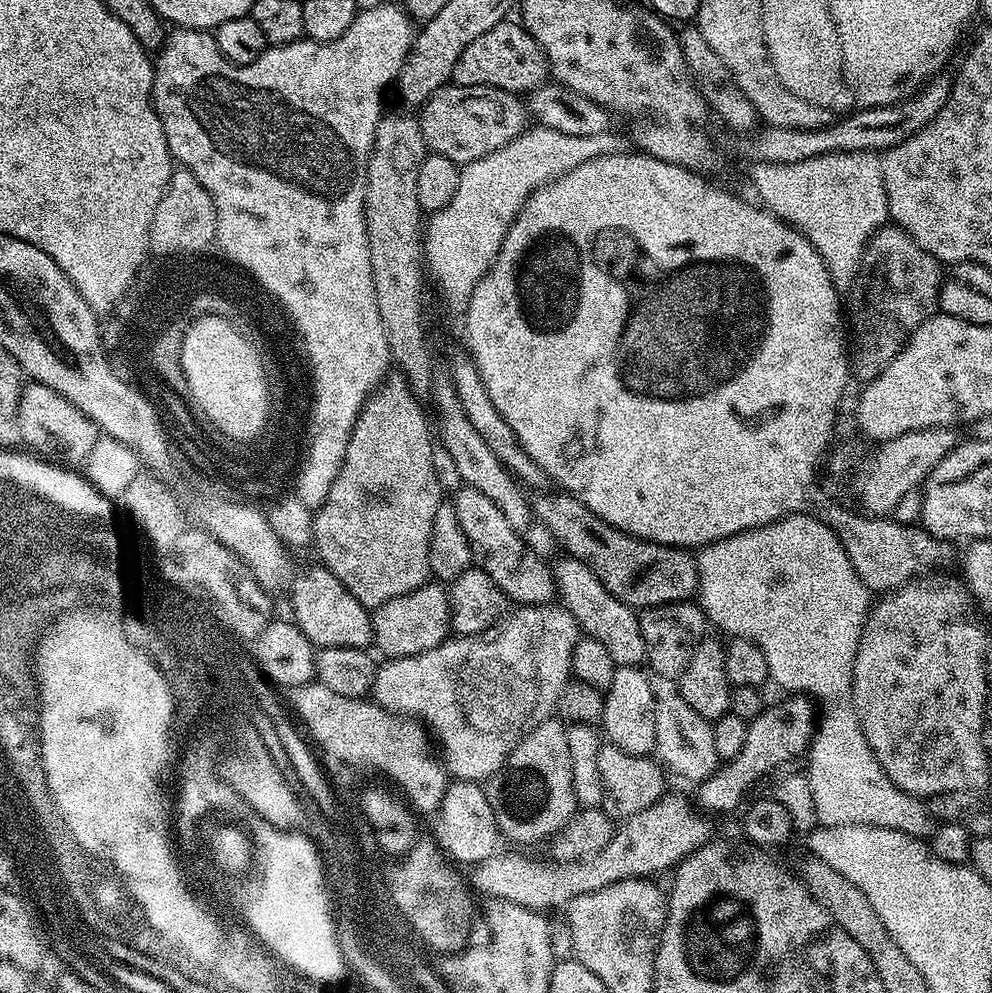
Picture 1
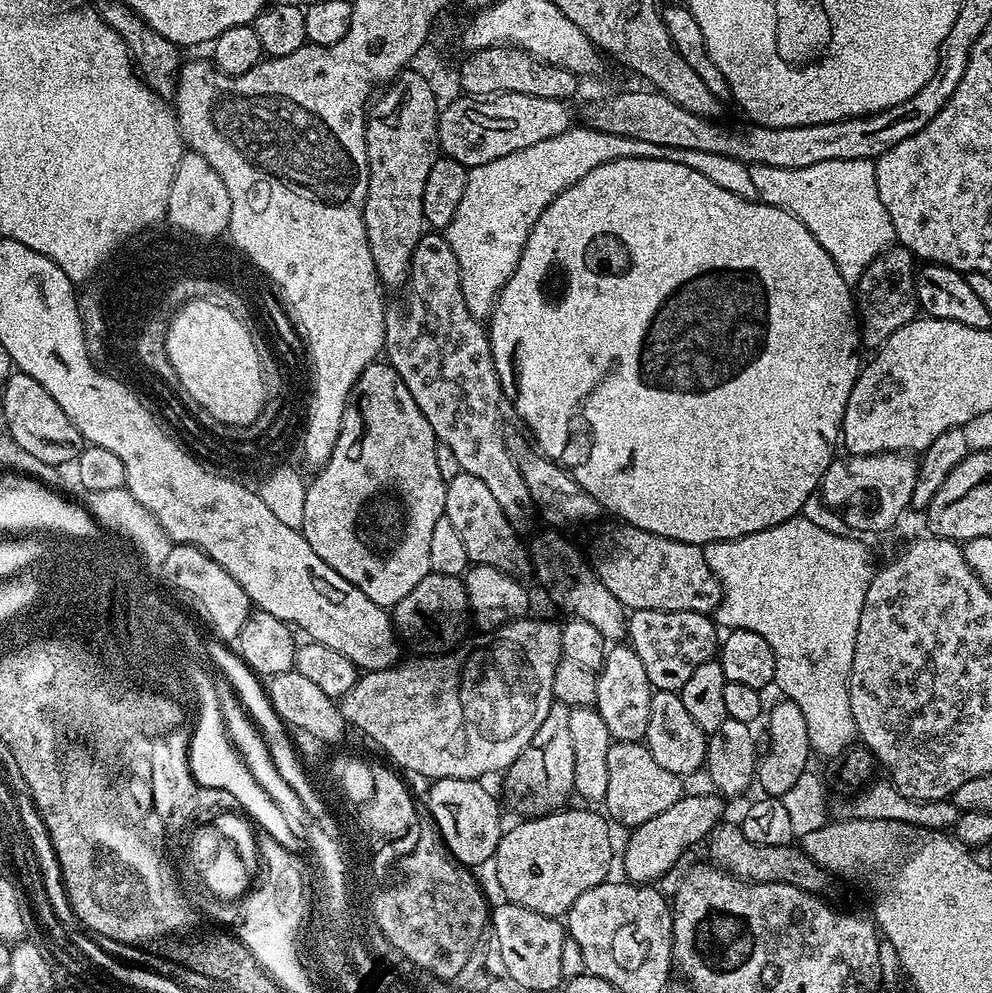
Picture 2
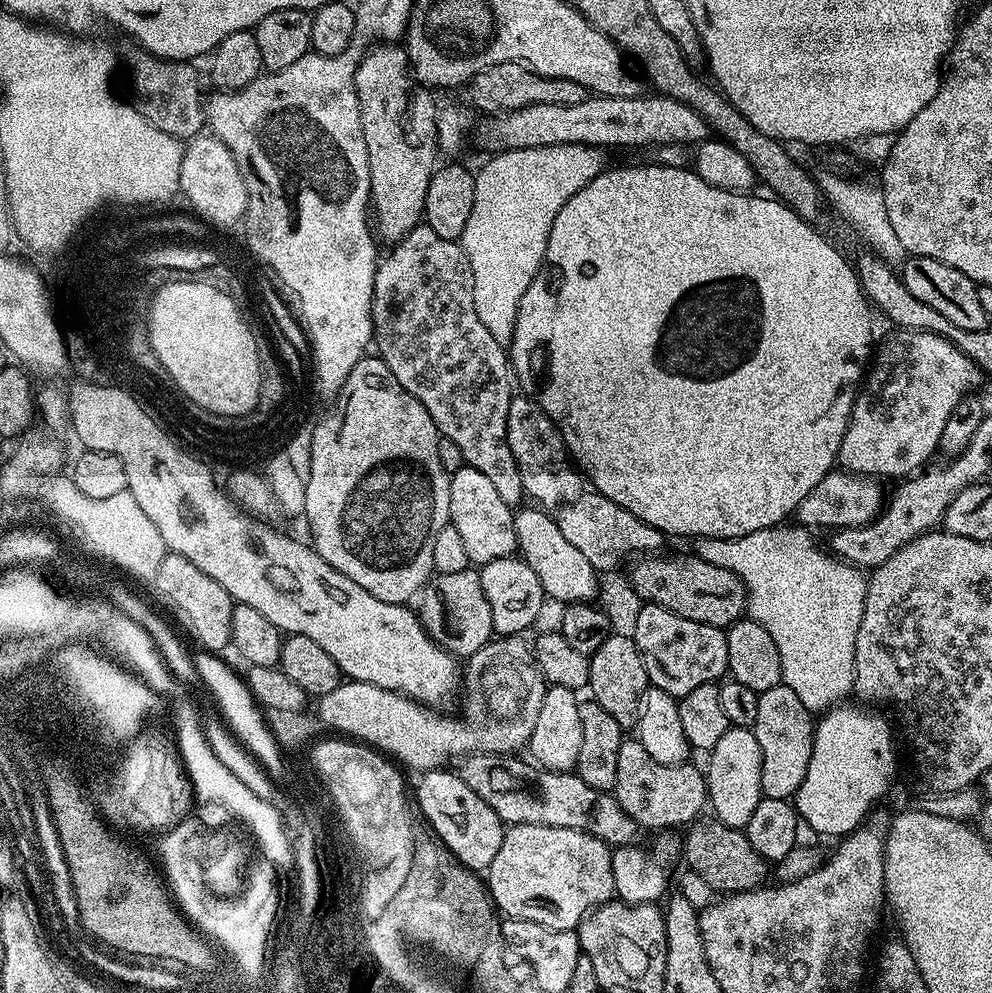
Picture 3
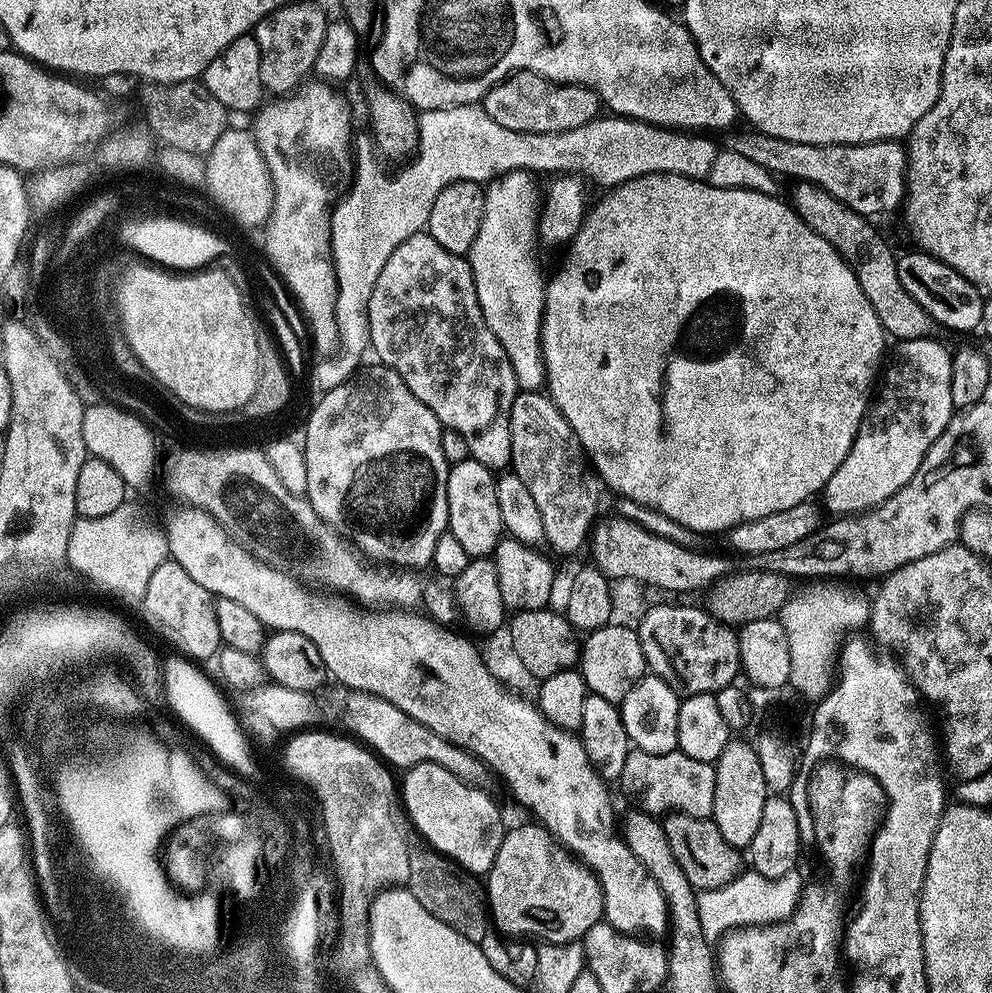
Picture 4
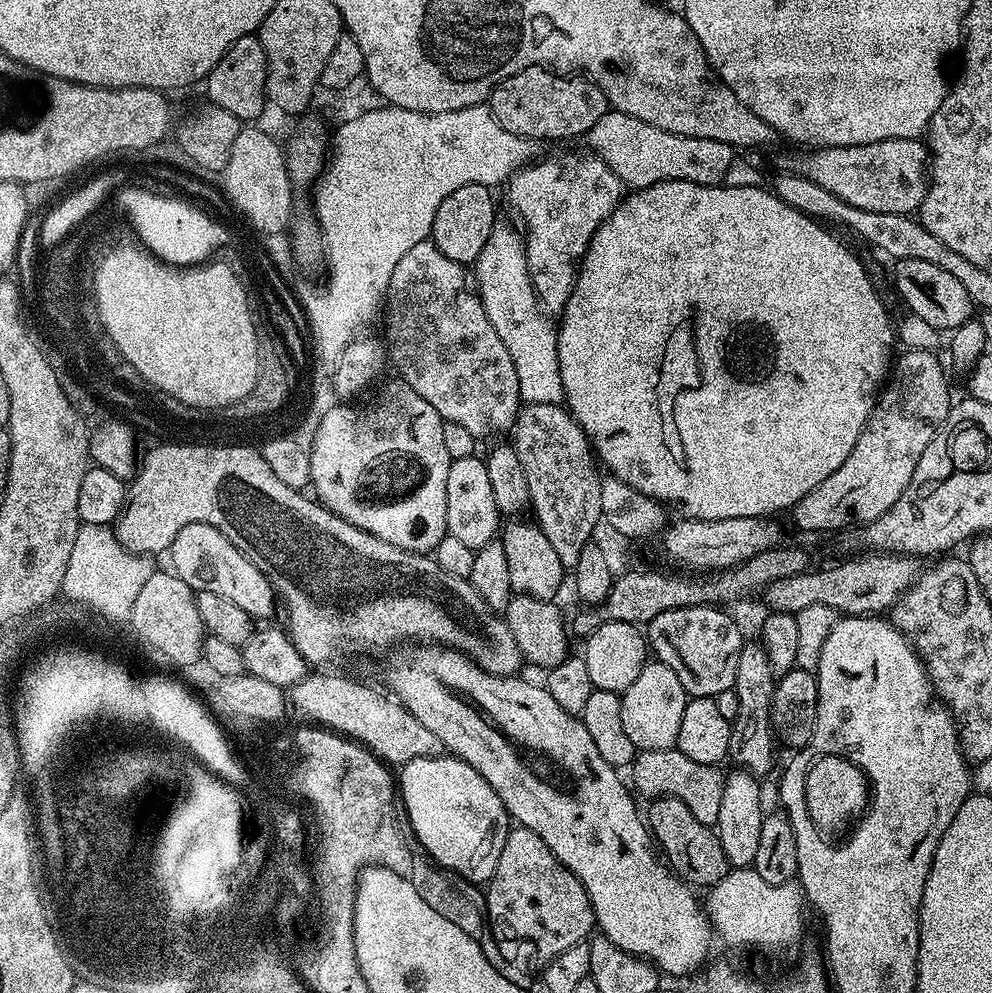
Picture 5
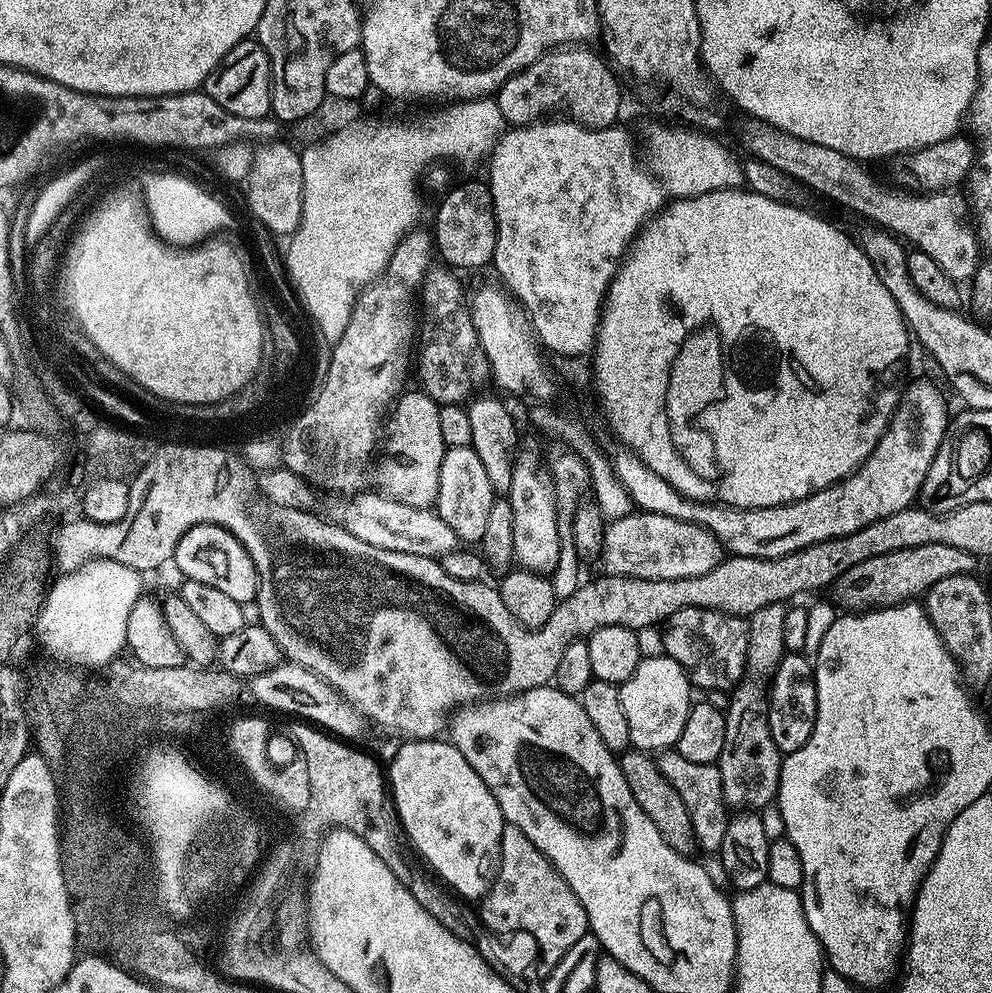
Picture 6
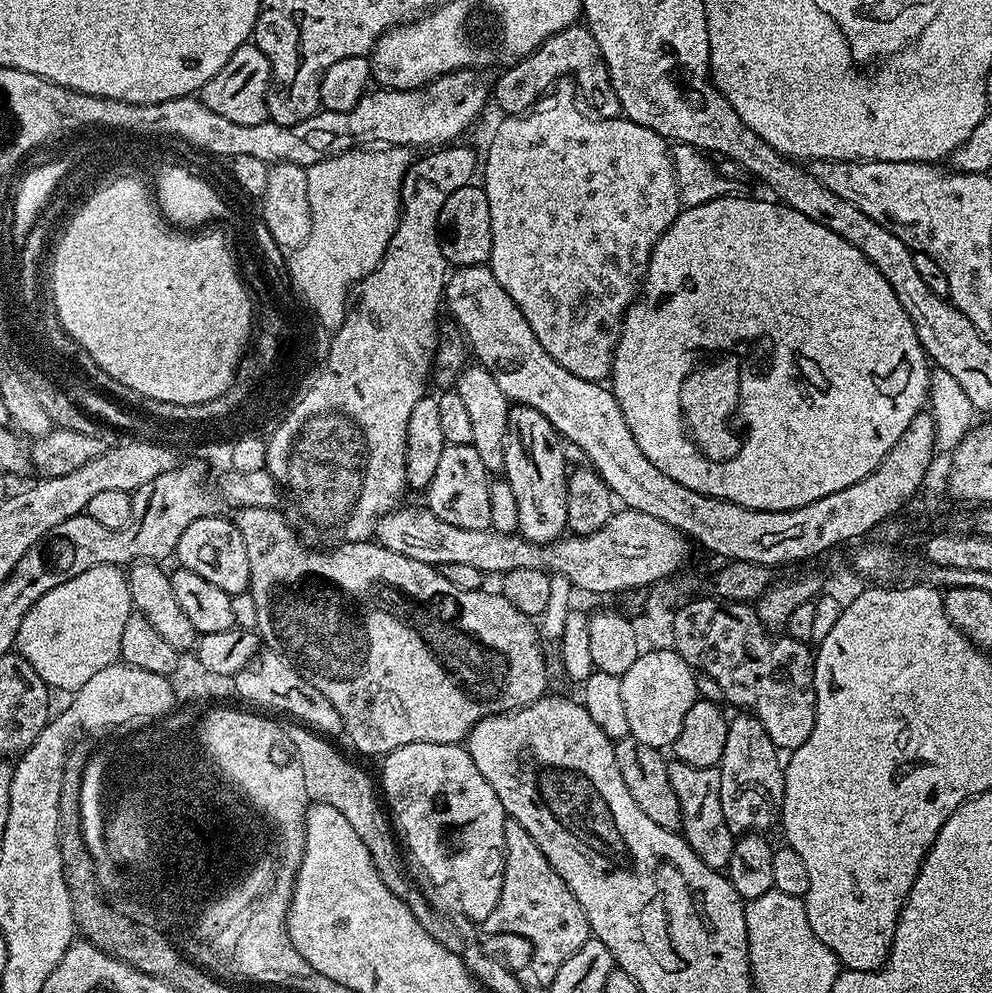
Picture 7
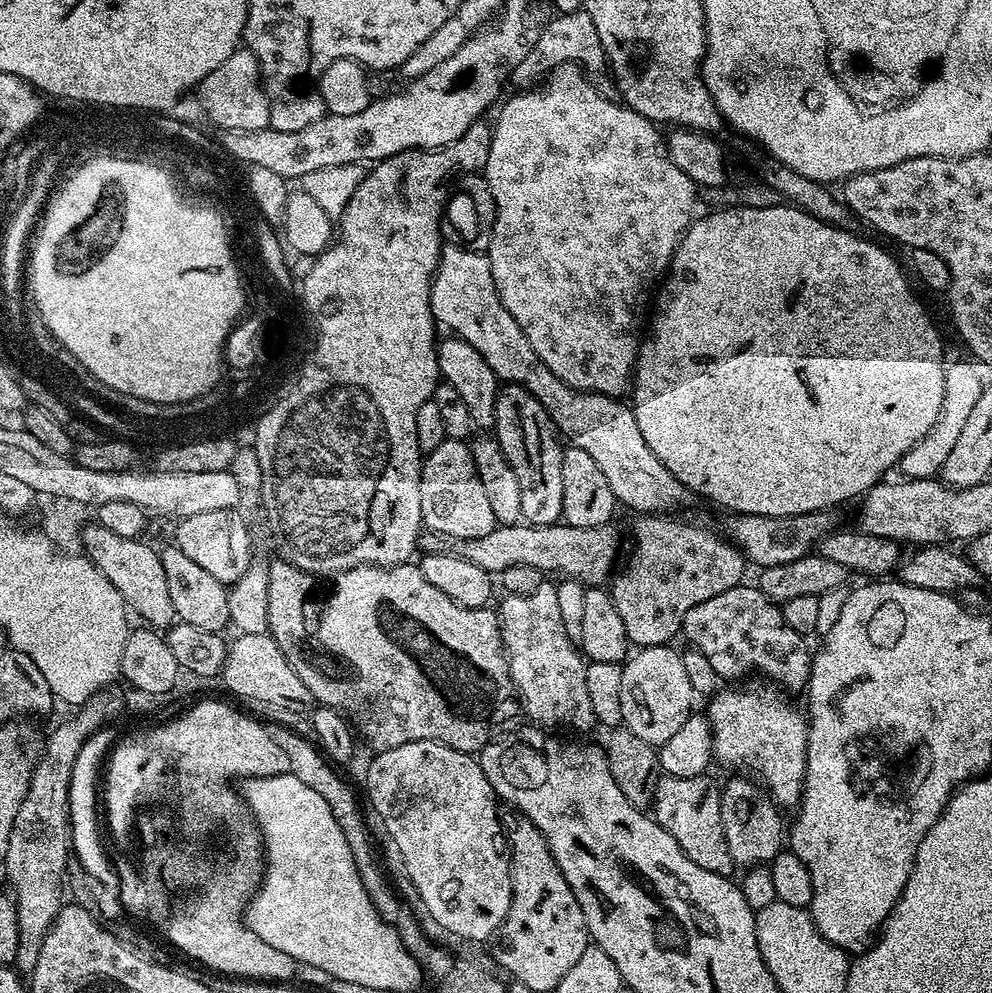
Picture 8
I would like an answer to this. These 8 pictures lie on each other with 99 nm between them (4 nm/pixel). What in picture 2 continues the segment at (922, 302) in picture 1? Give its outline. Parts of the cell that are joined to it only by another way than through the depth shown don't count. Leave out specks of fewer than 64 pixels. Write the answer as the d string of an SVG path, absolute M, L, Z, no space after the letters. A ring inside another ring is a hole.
M892 246L881 253L865 268L859 281L854 284L854 299L860 325L860 338L863 347L875 350L902 326L917 319L916 273L917 261L903 246Z

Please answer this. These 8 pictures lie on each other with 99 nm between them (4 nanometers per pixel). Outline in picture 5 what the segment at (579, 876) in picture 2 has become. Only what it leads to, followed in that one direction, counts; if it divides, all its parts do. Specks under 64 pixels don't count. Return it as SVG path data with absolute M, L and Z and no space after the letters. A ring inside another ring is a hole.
M516 826L509 831L498 866L486 884L486 901L489 921L497 920L514 935L533 940L544 958L587 941L594 928L592 904L582 882L529 828Z

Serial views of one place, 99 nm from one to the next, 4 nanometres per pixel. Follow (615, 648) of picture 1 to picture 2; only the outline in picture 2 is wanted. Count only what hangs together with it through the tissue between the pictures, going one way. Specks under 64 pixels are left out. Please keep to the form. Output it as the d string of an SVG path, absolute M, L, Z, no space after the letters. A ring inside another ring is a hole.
M544 530L540 537L533 544L530 544L530 568L540 579L542 587L548 591L548 596L561 608L568 612L571 618L582 618L582 622L590 622L602 634L602 638L609 642L620 642L626 636L626 610L602 586L598 574L592 569L591 563L579 552L572 548L572 544L564 536L559 536L559 531Z

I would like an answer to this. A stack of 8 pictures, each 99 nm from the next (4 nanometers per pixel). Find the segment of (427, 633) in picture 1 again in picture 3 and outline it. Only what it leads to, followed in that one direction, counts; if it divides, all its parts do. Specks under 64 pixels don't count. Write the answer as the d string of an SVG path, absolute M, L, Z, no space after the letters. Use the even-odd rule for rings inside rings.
M475 567L458 570L458 574L433 575L419 593L419 600L418 615L420 623L428 631L428 637L453 656L473 656L479 648L493 639L490 604L486 602L486 594L482 594L480 574Z

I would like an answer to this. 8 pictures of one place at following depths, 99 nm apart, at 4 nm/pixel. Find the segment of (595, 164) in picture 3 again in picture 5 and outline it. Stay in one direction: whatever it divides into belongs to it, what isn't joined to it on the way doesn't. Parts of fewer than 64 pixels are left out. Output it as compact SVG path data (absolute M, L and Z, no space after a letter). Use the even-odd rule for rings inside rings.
M503 226L493 228L490 238L486 238L486 246L482 246L482 254L478 254L478 258L474 262L475 268L477 284L475 287L478 289L478 295L490 326L494 326L498 338L502 338L502 346L506 346L510 358L514 362L514 374L518 374L521 401L524 404L559 405L564 398L564 387L558 366L556 332L553 325L552 328L548 325L549 317L542 311L540 303L536 299L536 291L528 273L526 250L521 233L519 231L511 232L510 229L503 228Z

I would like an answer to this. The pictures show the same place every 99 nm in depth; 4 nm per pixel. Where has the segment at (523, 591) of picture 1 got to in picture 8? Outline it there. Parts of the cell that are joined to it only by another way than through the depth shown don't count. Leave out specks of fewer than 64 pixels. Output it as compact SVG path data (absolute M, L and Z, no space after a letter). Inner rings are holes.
M445 440L423 457L420 469L423 527L452 542L483 538L498 525L474 466L471 447L463 440Z

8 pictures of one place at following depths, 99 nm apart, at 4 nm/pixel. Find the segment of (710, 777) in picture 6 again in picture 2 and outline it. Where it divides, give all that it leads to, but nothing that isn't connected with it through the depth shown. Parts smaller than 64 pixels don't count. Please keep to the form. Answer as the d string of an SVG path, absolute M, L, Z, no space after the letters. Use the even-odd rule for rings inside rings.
M638 740L615 741L610 746L606 763L609 775L602 808L613 821L616 819L618 823L625 824L628 830L633 830L650 821L650 818L657 817L686 795L685 781L670 774L670 770L662 770L662 766L658 766L658 762L654 762L654 754L650 754L647 743Z

